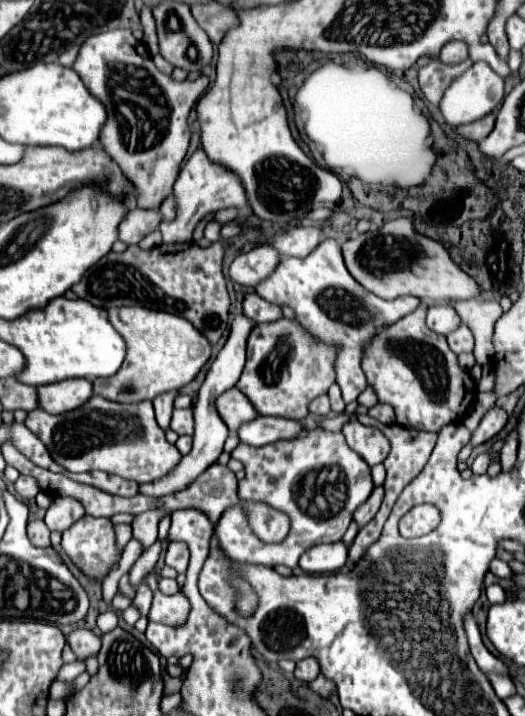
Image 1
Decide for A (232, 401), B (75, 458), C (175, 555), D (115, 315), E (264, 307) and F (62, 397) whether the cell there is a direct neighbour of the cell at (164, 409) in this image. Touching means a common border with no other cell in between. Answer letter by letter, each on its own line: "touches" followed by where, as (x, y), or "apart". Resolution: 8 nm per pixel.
A: apart
B: touches (156, 418)
C: apart
D: touches (164, 392)
E: apart
F: apart

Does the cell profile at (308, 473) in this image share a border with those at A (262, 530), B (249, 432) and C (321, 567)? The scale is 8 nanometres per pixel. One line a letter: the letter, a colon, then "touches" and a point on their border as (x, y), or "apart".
A: touches (272, 507)
B: touches (268, 443)
C: touches (314, 546)

